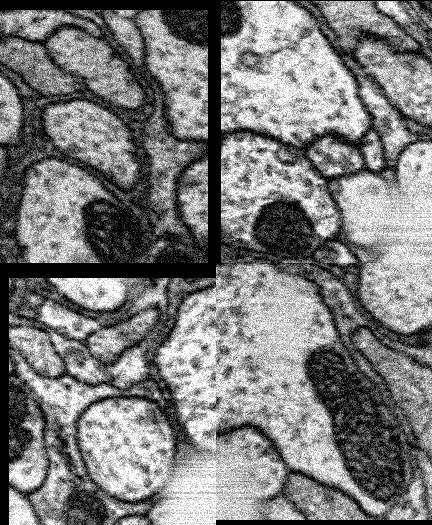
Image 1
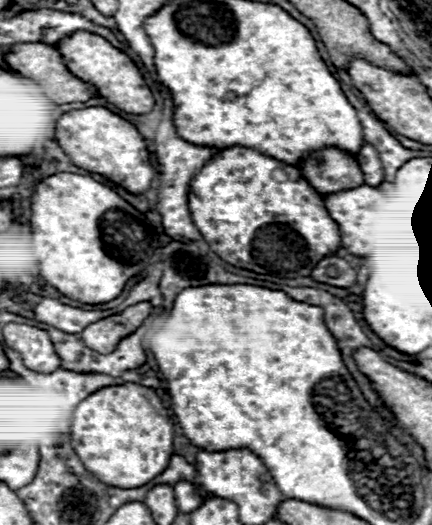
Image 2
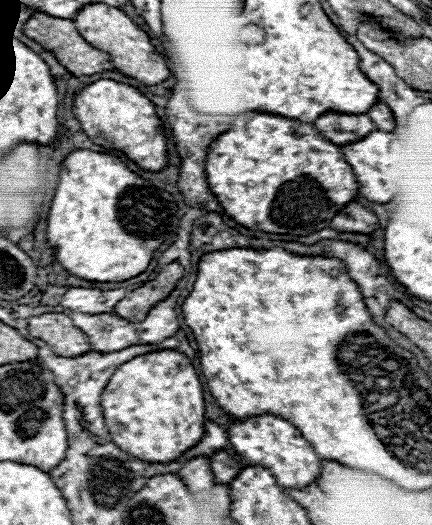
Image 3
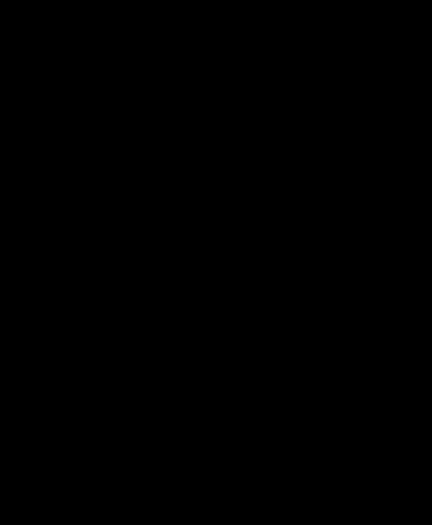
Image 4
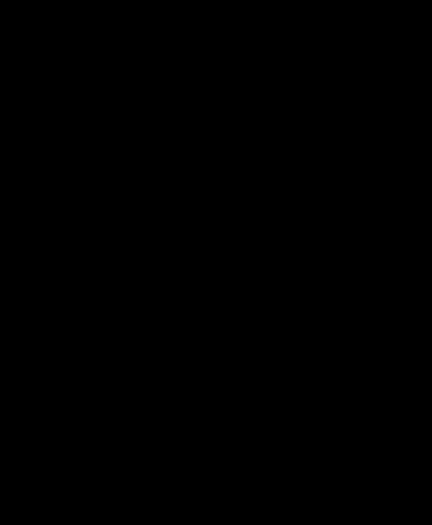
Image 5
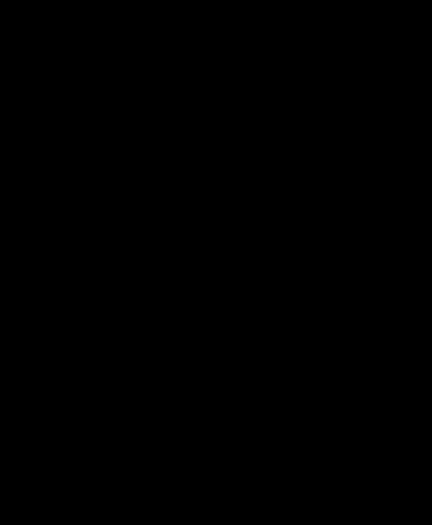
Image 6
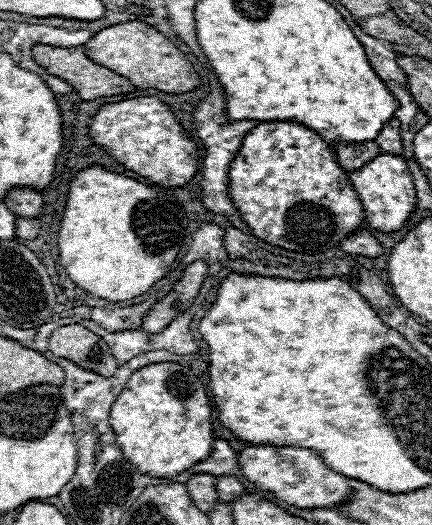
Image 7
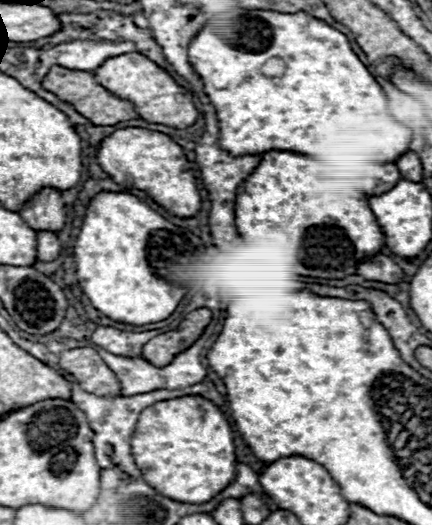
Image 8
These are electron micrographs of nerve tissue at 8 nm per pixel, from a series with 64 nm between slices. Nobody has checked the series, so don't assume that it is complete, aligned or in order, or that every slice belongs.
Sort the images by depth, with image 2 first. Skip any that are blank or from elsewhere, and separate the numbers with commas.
2, 1, 3, 8, 7

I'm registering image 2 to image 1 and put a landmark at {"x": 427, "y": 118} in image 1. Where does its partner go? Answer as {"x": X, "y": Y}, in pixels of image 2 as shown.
{"x": 425, "y": 141}

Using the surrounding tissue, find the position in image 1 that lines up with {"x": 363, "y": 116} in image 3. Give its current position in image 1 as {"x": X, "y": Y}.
{"x": 356, "y": 152}

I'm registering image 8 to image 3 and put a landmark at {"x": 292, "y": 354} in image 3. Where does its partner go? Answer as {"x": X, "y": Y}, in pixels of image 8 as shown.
{"x": 326, "y": 389}

